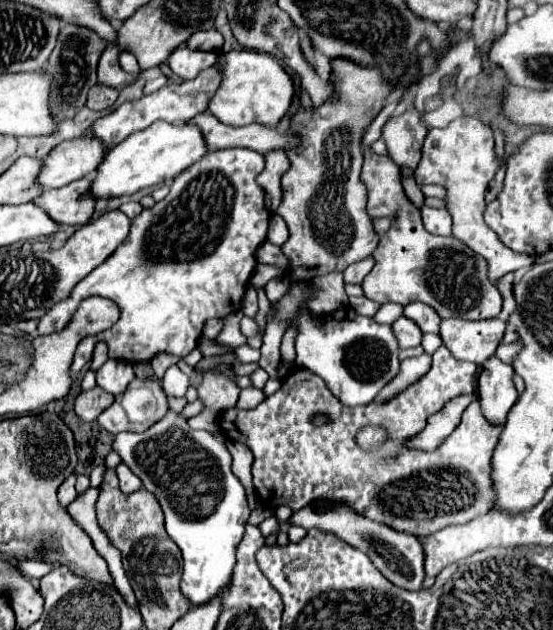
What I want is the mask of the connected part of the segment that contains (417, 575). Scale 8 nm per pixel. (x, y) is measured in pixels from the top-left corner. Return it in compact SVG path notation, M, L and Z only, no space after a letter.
M306 505L306 509L300 509L298 513L292 513L288 519L288 525L298 525L304 529L320 529L326 533L332 533L346 541L348 545L364 551L374 567L394 585L408 589L408 591L420 591L422 579L424 579L424 549L422 541L416 539L410 533L398 533L390 529L388 525L378 525L376 521L370 521L368 517L362 517L360 513L354 513L354 509L330 509L330 505Z

